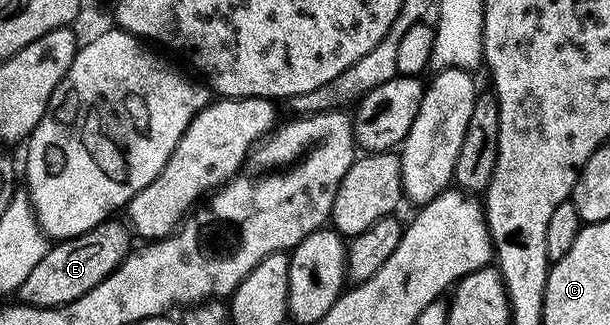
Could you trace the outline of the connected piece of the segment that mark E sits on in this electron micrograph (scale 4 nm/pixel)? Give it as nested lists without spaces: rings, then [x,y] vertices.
[[[118,219],[103,221],[84,235],[51,244],[40,263],[36,263],[24,283],[20,283],[17,300],[23,305],[47,309],[72,303],[72,299],[80,299],[80,295],[88,295],[88,291],[92,291],[96,283],[104,283],[104,279],[108,279],[108,275],[112,275],[126,254],[131,252],[131,230],[123,222],[122,225]]]

